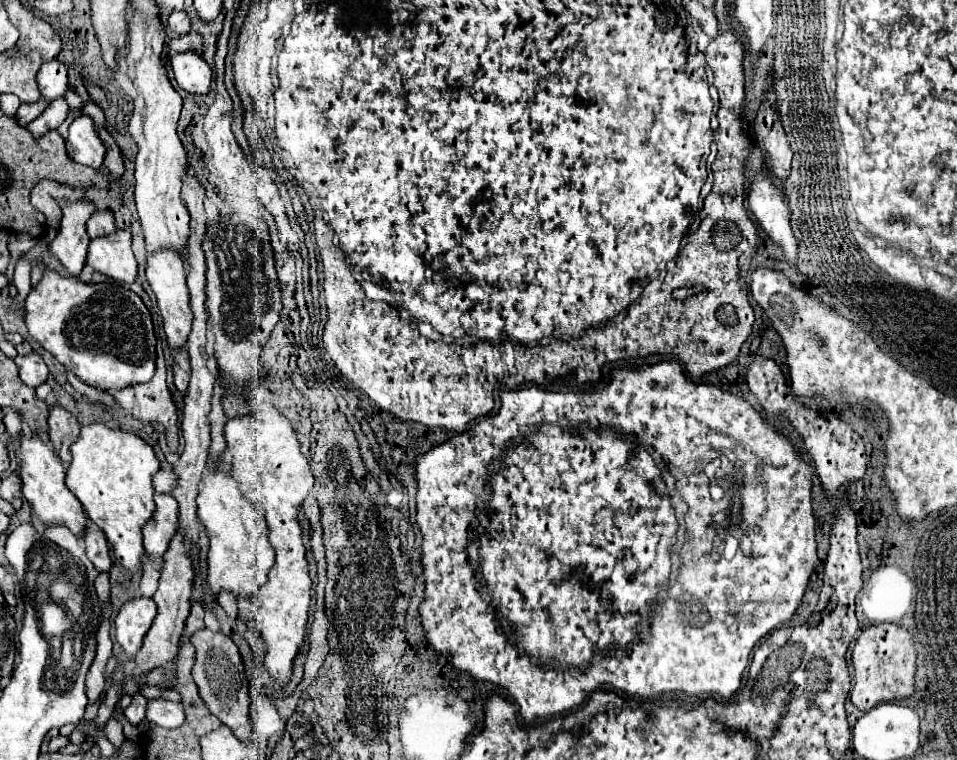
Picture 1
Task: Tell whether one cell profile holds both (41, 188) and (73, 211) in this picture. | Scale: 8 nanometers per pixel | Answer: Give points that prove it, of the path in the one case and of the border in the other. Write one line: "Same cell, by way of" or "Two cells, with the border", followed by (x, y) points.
Two cells, with the border (58, 228), (63, 216), (62, 208), (60, 208), (58, 202), (62, 198), (67, 198), (71, 201), (85, 199)

